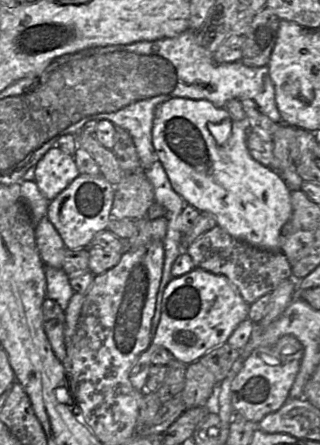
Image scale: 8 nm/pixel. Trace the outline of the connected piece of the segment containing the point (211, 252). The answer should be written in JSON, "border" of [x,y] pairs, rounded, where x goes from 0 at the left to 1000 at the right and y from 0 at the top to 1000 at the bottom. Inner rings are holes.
{"border":[[[684,506],[616,535],[575,566],[597,575],[609,602],[706,620],[778,685],[847,658],[913,618],[909,596],[875,562],[825,562],[784,553],[734,537]]]}

